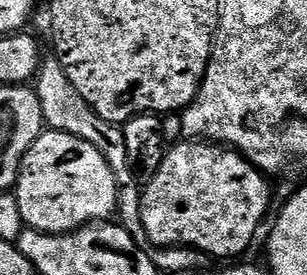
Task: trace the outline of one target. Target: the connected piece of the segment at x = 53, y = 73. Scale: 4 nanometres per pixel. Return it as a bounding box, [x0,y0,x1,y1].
[35,57,150,248]

